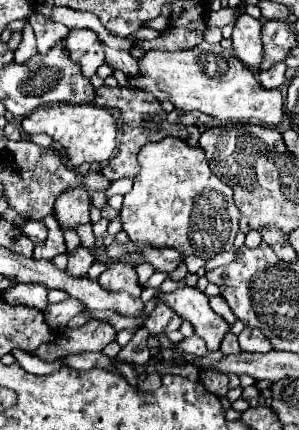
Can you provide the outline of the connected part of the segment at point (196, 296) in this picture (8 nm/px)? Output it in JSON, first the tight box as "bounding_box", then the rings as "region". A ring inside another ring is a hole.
{"bounding_box":[158,286,230,352],"region":[[[182,286],[168,294],[160,292],[158,298],[168,304],[180,318],[188,320],[194,326],[194,332],[206,342],[210,352],[218,350],[218,344],[230,326],[208,306],[208,296],[204,292],[198,288]]]}

